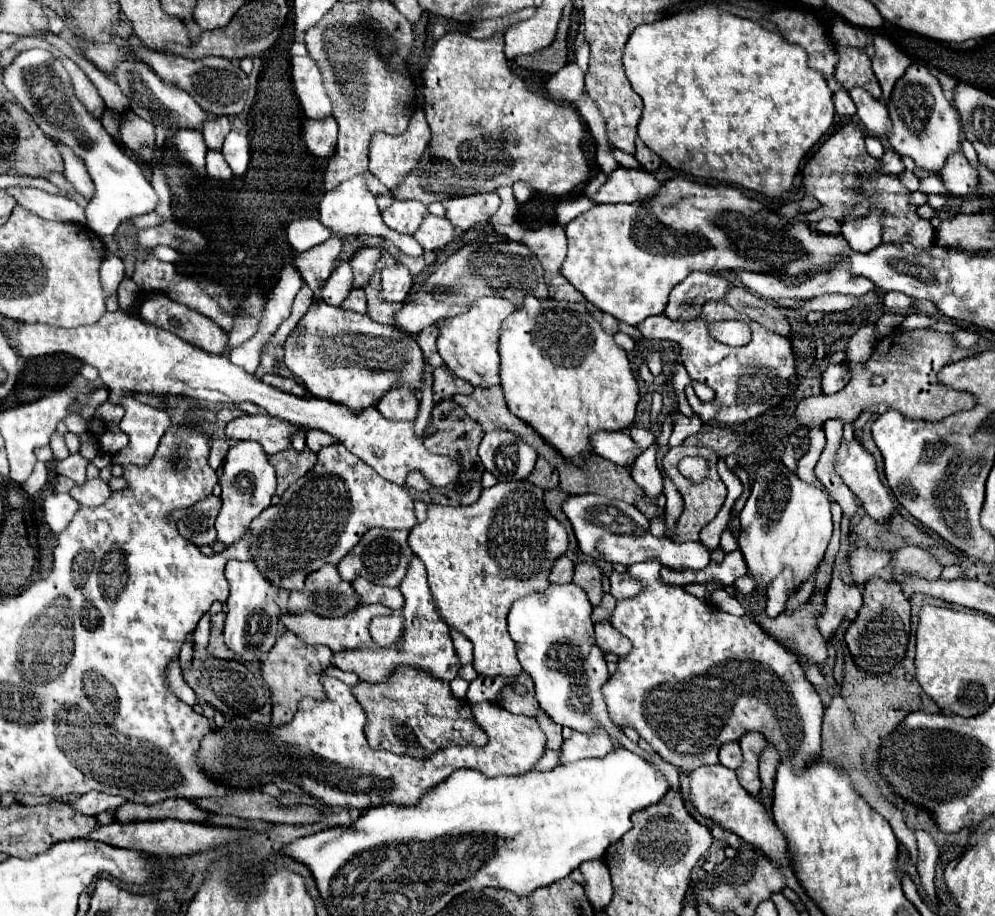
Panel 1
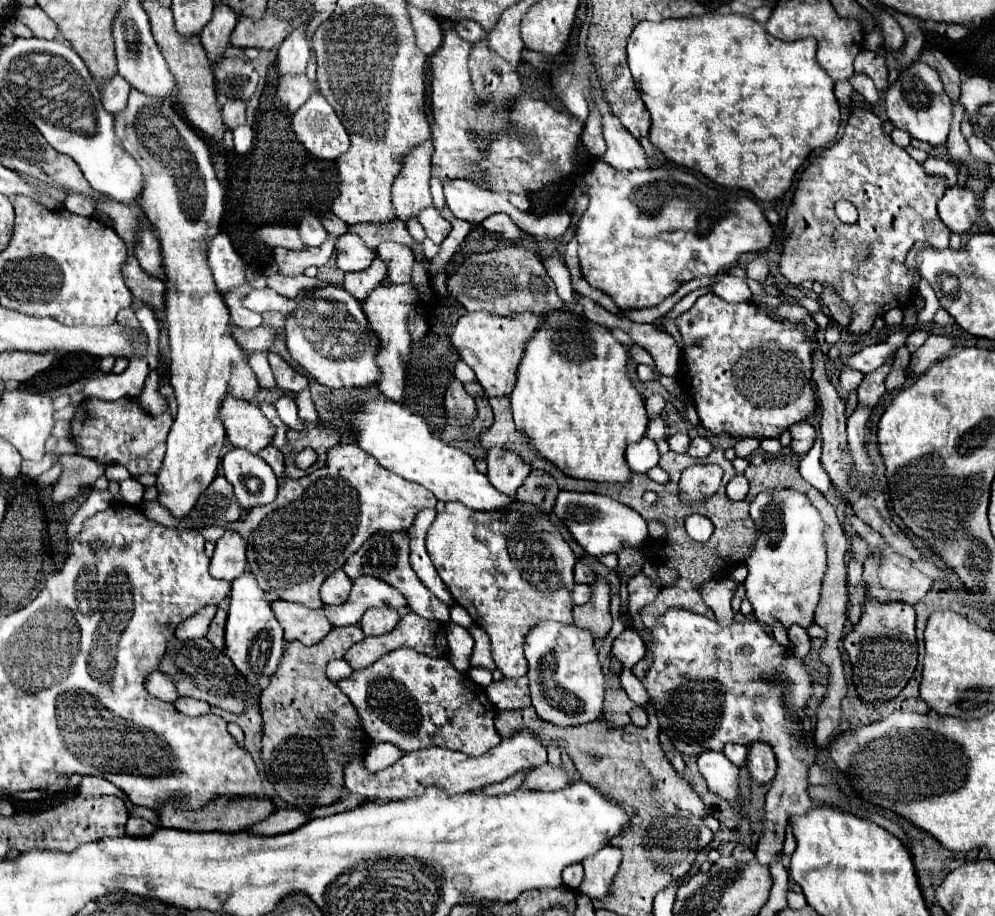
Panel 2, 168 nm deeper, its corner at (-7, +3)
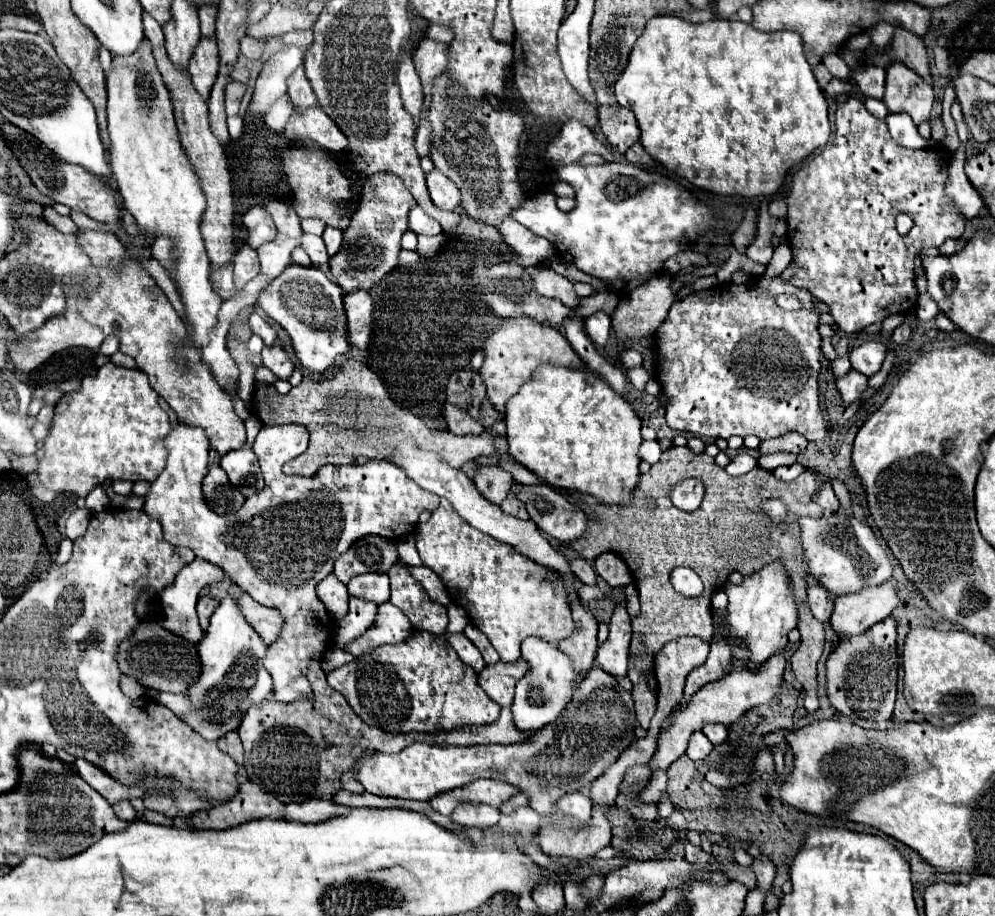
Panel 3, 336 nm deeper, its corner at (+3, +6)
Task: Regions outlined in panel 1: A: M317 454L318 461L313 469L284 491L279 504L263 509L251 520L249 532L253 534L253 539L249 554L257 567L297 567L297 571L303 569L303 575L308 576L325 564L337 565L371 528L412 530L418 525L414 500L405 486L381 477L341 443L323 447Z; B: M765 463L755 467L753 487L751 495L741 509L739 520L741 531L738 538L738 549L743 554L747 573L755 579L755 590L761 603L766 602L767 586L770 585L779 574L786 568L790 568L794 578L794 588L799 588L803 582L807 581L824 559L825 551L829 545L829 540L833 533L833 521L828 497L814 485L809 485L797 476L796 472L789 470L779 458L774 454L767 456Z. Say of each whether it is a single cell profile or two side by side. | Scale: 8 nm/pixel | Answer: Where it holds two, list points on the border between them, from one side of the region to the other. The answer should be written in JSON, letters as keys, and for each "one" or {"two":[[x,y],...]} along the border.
{"A":"one","B":"one"}

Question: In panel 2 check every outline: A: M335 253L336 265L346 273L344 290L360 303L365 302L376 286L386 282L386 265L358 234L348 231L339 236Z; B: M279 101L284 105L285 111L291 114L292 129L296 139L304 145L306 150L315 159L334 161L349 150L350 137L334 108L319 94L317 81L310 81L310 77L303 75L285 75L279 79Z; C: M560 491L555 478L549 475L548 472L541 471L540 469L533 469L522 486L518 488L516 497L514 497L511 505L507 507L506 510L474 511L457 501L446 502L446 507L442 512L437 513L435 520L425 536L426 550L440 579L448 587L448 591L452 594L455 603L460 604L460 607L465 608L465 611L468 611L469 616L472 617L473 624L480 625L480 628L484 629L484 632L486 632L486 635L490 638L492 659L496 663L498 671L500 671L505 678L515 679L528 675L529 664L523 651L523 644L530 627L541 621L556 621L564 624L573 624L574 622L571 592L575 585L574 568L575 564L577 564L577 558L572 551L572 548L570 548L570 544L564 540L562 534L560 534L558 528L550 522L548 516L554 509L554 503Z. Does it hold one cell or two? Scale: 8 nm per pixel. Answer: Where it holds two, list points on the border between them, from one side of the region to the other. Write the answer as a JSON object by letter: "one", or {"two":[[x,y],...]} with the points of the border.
{"A":{"two":[[376,257],[369,266],[360,271],[348,271],[346,273]]},"B":{"two":[[317,92],[304,103],[291,114]]},"C":{"two":[[514,498],[522,502],[535,503],[548,514]]}}

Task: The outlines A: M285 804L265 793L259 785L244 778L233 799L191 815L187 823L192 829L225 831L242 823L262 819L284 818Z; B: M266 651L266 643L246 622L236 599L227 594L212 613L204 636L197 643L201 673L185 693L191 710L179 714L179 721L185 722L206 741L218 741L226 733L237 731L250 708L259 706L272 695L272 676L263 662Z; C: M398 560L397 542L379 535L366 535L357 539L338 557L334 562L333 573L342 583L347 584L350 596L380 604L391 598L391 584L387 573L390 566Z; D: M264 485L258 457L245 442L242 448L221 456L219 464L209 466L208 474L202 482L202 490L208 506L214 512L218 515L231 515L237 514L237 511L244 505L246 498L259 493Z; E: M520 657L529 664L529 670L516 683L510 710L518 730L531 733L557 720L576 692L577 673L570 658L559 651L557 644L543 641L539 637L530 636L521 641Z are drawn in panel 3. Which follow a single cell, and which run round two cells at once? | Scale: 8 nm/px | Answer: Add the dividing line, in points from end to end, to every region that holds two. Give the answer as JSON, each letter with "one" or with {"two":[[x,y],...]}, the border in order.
{"A":"one","B":"one","C":{"two":[[386,574],[384,572],[356,574],[346,583]]},"D":{"two":[[219,463],[229,480],[246,497]]},"E":"one"}

